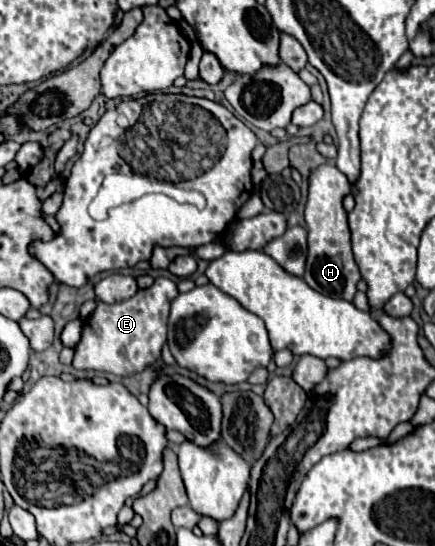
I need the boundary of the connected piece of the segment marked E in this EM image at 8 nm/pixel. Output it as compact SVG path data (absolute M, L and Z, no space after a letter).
M159 277L151 287L139 289L131 299L113 305L99 301L95 313L83 325L83 337L75 347L73 367L113 375L133 375L143 371L161 355L161 347L167 339L169 305L177 295L177 285L167 277Z

